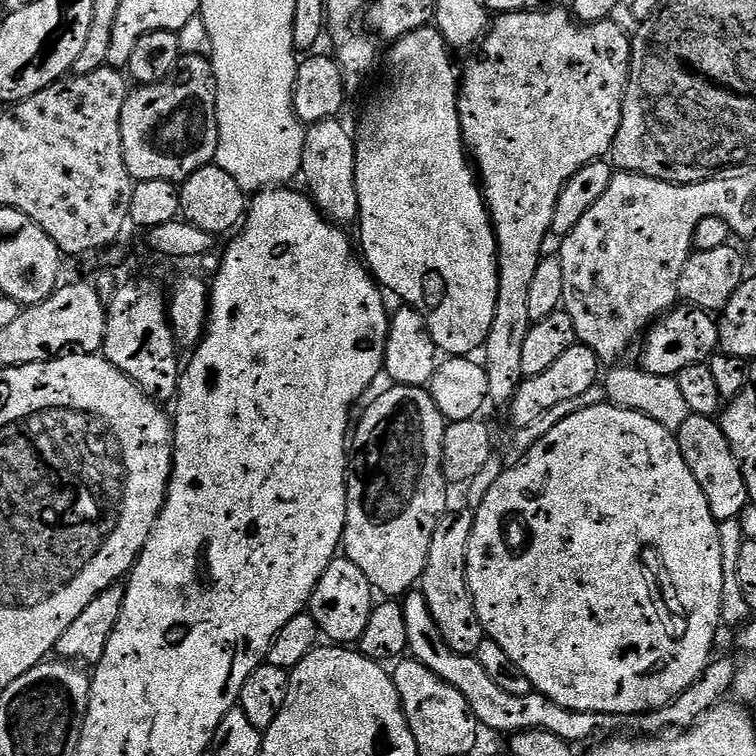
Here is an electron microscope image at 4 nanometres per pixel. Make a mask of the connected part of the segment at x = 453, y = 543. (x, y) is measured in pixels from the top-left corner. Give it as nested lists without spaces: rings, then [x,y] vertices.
[[[453,511],[440,519],[440,524],[434,530],[434,538],[430,542],[430,554],[419,587],[427,598],[445,642],[454,651],[471,656],[479,653],[486,633],[468,589],[468,547],[476,518],[471,511],[463,511]]]

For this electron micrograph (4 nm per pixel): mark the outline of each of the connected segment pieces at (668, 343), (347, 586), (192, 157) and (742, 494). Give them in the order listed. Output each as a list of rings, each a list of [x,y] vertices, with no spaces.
[[[679,307],[665,312],[643,337],[645,348],[638,364],[645,372],[676,378],[682,370],[686,370],[686,366],[711,361],[716,355],[720,347],[720,325],[713,313],[705,312],[703,308]]]
[[[337,558],[330,562],[326,574],[318,582],[310,601],[310,611],[321,633],[329,636],[336,646],[352,646],[362,638],[362,630],[366,630],[366,622],[370,622],[370,614],[374,607],[374,589],[366,574],[354,566],[346,558]]]
[[[185,55],[182,64],[183,67],[167,80],[157,84],[136,86],[129,91],[128,101],[122,108],[122,138],[126,166],[133,181],[162,178],[183,182],[190,178],[190,174],[194,174],[199,168],[204,168],[216,159],[220,137],[218,126],[220,92],[216,89],[216,75],[212,69],[211,59],[206,56]]]
[[[690,415],[675,433],[675,437],[682,450],[682,458],[686,458],[690,474],[694,474],[698,486],[702,486],[702,494],[706,494],[708,509],[714,514],[716,521],[739,521],[750,503],[748,487],[744,481],[744,471],[740,468],[740,460],[734,454],[719,423],[711,416]]]

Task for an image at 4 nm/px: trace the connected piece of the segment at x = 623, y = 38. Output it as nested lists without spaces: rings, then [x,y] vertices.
[[[555,6],[549,7],[547,10],[525,10],[523,12],[505,12],[497,15],[495,19],[491,21],[490,27],[483,40],[478,45],[478,51],[476,57],[469,62],[465,68],[462,68],[462,115],[460,117],[460,128],[464,132],[464,142],[467,151],[474,157],[475,167],[478,169],[479,179],[482,181],[482,191],[484,199],[488,205],[488,210],[492,218],[492,223],[496,230],[496,247],[498,249],[498,255],[496,258],[496,265],[500,268],[500,285],[498,286],[498,302],[496,303],[496,313],[494,314],[494,322],[490,326],[490,334],[488,339],[484,341],[484,347],[482,349],[482,357],[486,374],[489,375],[489,397],[491,403],[504,404],[504,406],[511,405],[513,398],[516,397],[516,391],[520,389],[522,383],[522,377],[524,371],[522,370],[522,350],[525,349],[526,336],[530,334],[534,321],[530,318],[530,286],[534,283],[534,274],[538,270],[540,261],[542,259],[542,253],[545,251],[544,243],[550,240],[550,233],[552,230],[552,223],[554,222],[554,206],[558,206],[558,198],[562,194],[562,190],[566,186],[566,182],[570,182],[570,178],[574,178],[574,174],[578,174],[578,170],[582,170],[582,166],[586,166],[590,162],[595,160],[603,160],[609,155],[616,147],[616,135],[620,129],[620,123],[624,117],[624,102],[628,95],[628,89],[630,87],[630,65],[632,62],[632,42],[629,33],[624,33],[618,25],[615,24],[615,19],[609,18],[606,20],[597,20],[594,24],[586,24],[576,19],[575,15],[571,11],[565,10],[563,12],[560,8]]]

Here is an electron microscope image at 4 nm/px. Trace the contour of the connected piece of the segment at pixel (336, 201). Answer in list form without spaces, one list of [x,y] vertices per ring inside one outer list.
[[[333,118],[311,125],[304,133],[304,154],[300,167],[303,179],[308,179],[307,195],[316,201],[317,208],[327,219],[341,225],[355,221],[360,215],[358,186],[356,185],[356,137],[343,124]]]

